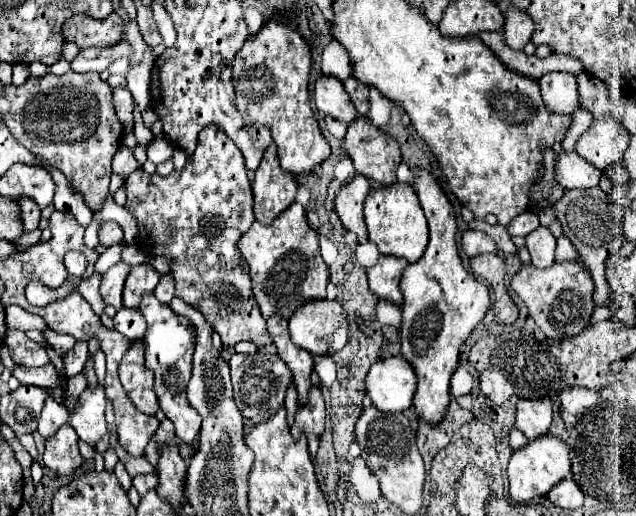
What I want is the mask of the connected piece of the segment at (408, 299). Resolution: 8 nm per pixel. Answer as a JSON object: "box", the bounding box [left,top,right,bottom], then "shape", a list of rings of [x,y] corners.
{"box":[399,170,489,426],"shape":[[[429,170],[417,172],[413,188],[429,224],[429,244],[425,254],[405,268],[401,278],[401,292],[405,296],[399,334],[401,356],[405,356],[417,376],[417,390],[411,404],[417,418],[429,426],[437,426],[449,406],[449,380],[459,364],[459,348],[487,314],[489,288],[477,282],[461,264],[455,244],[455,214],[435,176]]]}

